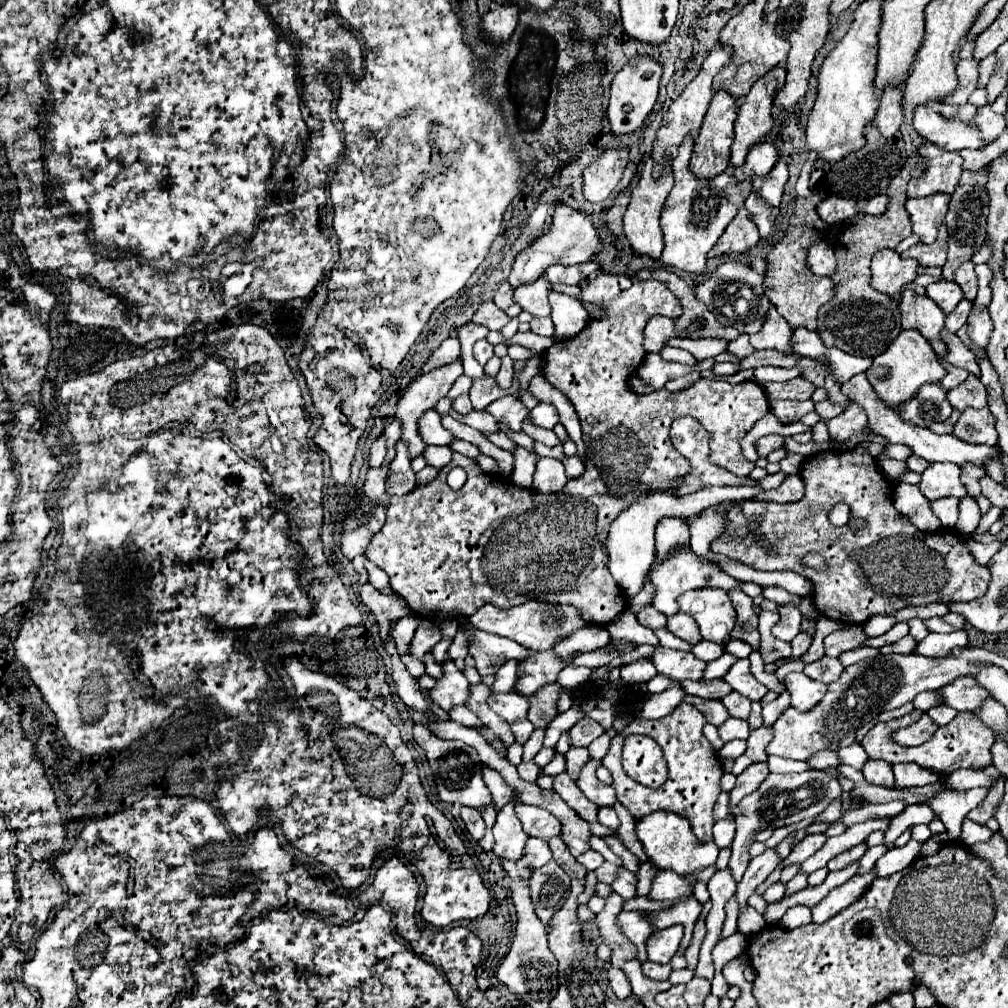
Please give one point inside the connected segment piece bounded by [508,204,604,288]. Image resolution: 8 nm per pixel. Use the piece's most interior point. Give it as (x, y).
(572, 238)

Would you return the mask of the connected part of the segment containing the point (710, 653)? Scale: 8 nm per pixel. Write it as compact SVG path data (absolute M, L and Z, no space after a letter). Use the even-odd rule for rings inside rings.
M702 640L696 646L692 646L692 652L694 652L696 658L700 658L704 662L712 662L712 660L716 660L724 654L724 646L716 644L716 642L710 642L710 640Z

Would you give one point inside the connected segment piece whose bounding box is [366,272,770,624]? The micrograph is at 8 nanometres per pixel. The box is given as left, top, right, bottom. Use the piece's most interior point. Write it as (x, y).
(447, 553)

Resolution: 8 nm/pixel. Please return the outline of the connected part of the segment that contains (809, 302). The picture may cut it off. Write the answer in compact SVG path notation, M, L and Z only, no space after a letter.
M812 194L808 198L796 198L794 212L790 216L790 226L786 230L786 236L774 244L774 248L768 254L768 268L764 274L764 294L770 298L770 302L778 308L778 312L786 318L786 322L796 328L804 326L808 330L816 330L816 314L822 304L826 304L834 296L834 284L830 278L814 276L806 264L806 248L818 240L822 240L822 226L820 216L816 214L816 204L822 198L818 194Z

